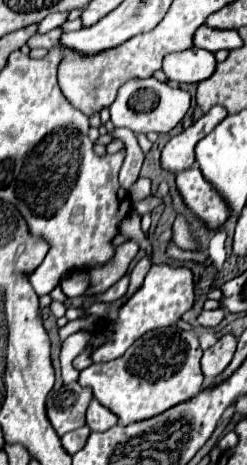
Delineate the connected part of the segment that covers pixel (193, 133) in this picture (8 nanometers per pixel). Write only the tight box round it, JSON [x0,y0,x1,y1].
[161,106,227,174]

